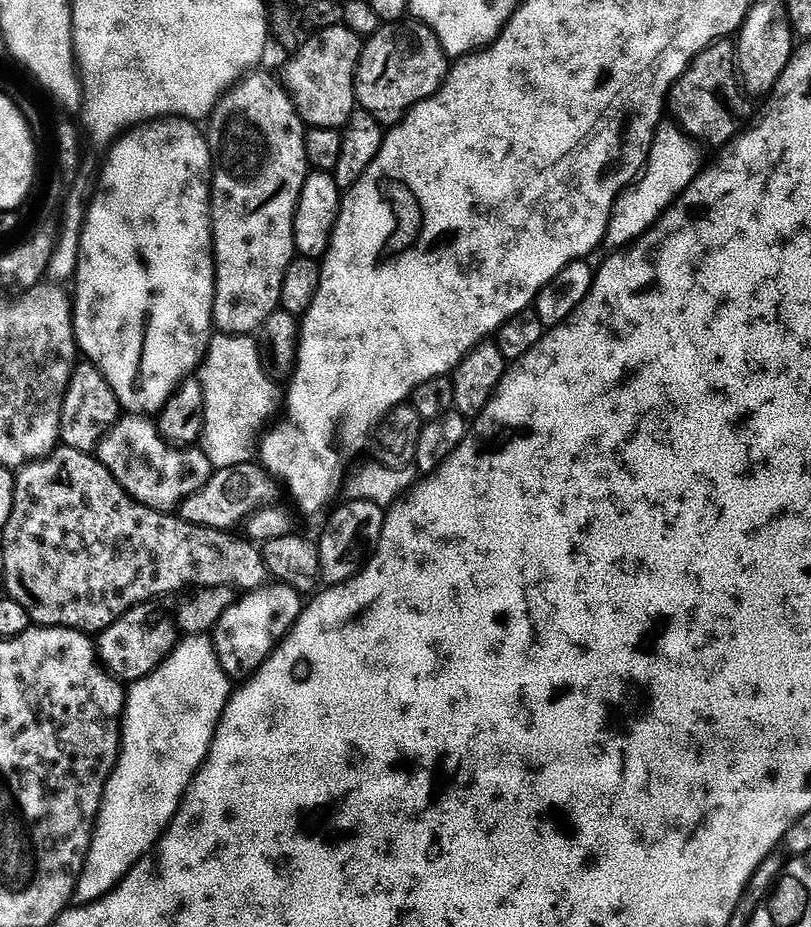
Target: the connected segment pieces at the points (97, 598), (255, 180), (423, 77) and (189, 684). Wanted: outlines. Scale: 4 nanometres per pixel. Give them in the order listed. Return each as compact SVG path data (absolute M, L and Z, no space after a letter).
M60 446L52 456L28 464L16 476L14 506L10 514L10 522L6 522L6 526L2 530L2 536L4 536L2 558L6 562L6 574L2 578L2 584L8 591L5 592L7 599L18 602L18 606L22 606L22 610L26 610L26 614L30 614L33 625L41 628L75 628L76 631L85 634L101 634L114 626L132 608L136 608L140 604L156 602L159 596L168 596L171 592L182 591L183 588L189 587L188 589L197 590L210 587L230 587L244 592L263 588L270 575L264 564L261 549L236 535L235 531L194 525L181 519L179 515L159 512L153 508L147 508L145 504L139 504L131 494L122 490L122 486L116 481L114 474L110 474L110 470L106 470L106 466L95 455Z
M260 71L246 76L223 105L228 121L224 124L212 185L212 240L216 246L216 301L212 318L215 327L230 336L256 334L280 308L286 270L298 256L294 218L302 186L310 175L304 137L306 125L277 77L275 80Z
M419 22L408 23L383 25L373 36L363 41L360 49L360 65L356 71L356 103L385 126L399 124L414 105L430 99L448 76L450 58L445 54L440 39L426 25Z
M208 634L185 635L156 671L143 680L135 681L127 689L120 761L104 788L104 801L100 807L100 817L96 819L92 845L80 880L76 883L74 900L77 905L92 904L107 896L129 870L159 844L161 836L168 831L168 825L180 809L184 793L192 787L192 779L208 758L216 728L233 691L233 685L220 665L213 637Z

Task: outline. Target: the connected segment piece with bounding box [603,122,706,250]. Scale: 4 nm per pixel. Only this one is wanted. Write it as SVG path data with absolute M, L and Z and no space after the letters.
M661 123L656 130L644 171L640 173L636 183L629 184L616 200L608 223L608 233L604 235L605 249L623 250L635 244L645 232L649 232L660 221L663 212L694 183L705 167L706 161L700 151L701 145L679 124Z

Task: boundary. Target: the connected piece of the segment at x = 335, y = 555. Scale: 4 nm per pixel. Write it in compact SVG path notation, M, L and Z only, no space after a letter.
M347 501L328 520L324 533L318 537L321 570L319 579L325 585L344 584L364 570L378 550L384 529L385 509L373 501Z

